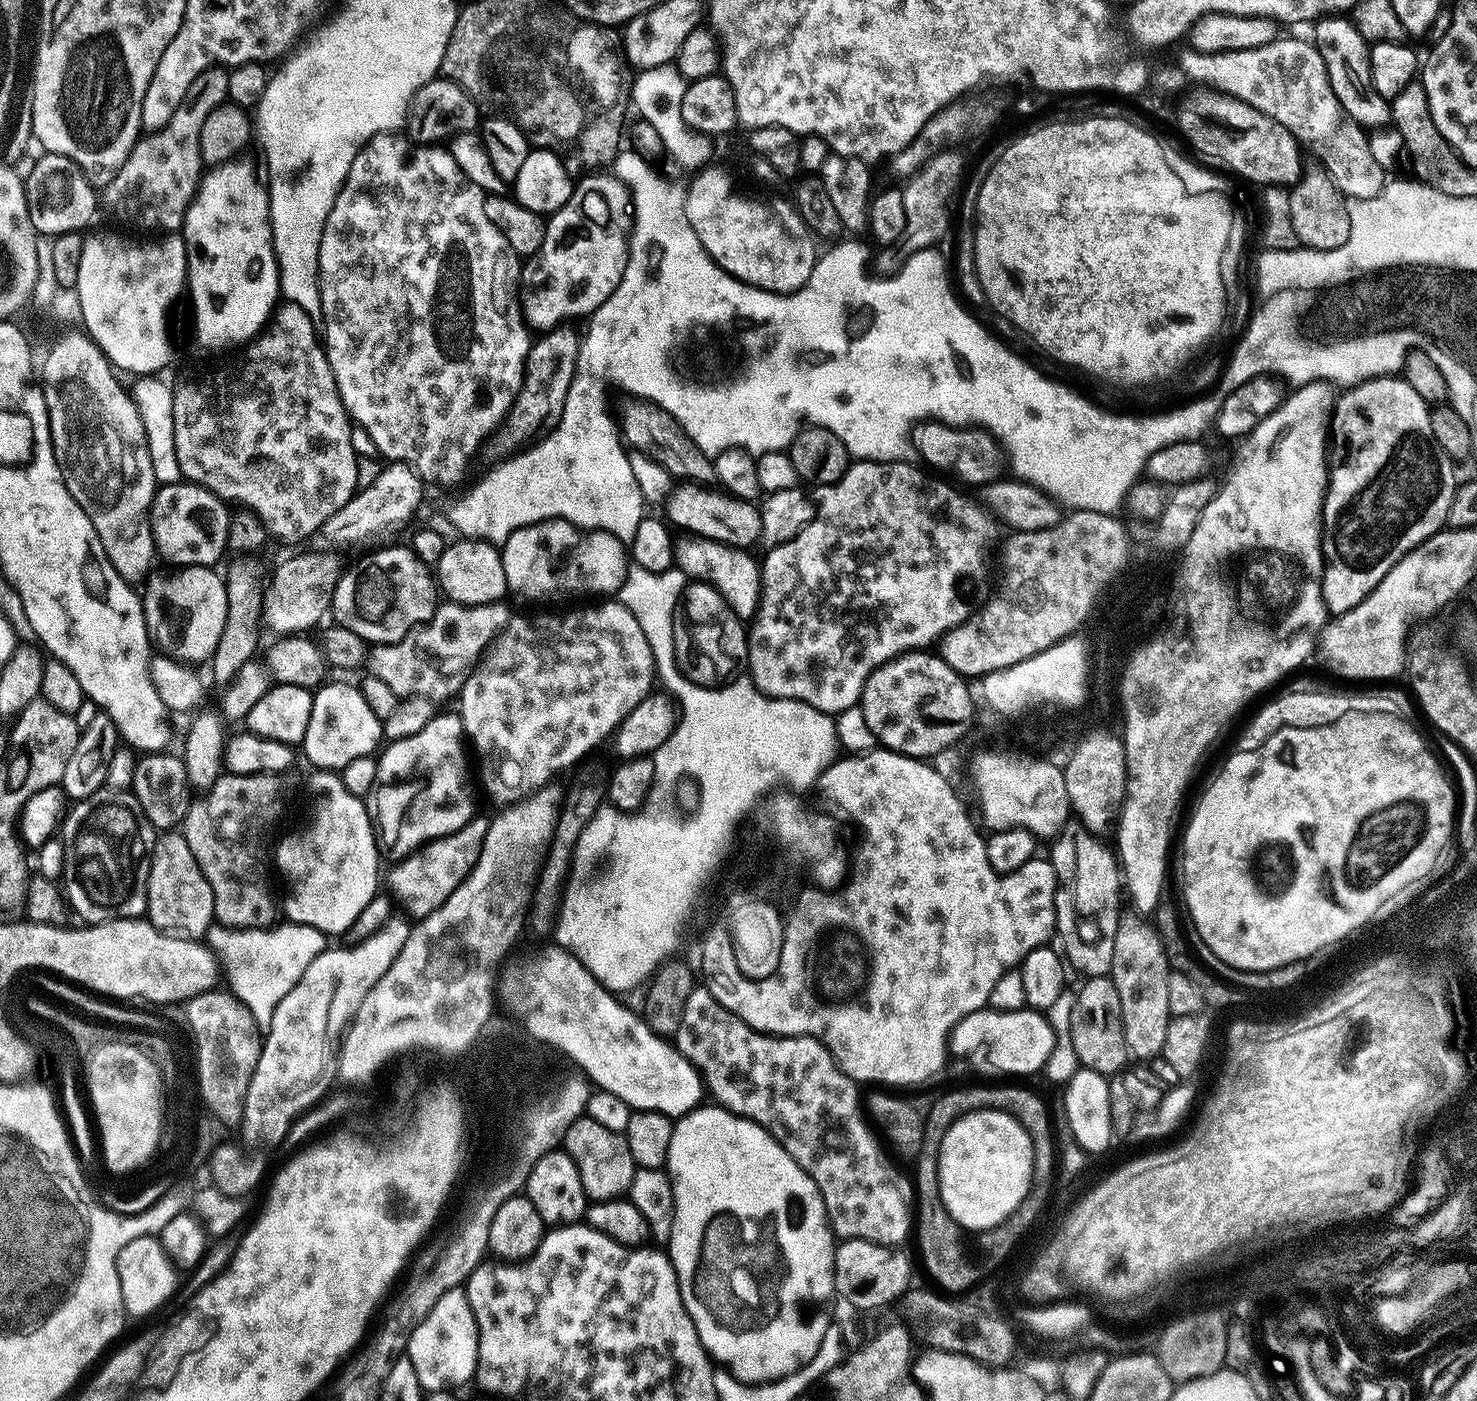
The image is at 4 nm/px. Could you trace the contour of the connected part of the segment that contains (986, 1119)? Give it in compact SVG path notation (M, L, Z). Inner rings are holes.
M971 1112L942 1138L940 1193L946 1210L973 1232L997 1228L1028 1196L1032 1186L1032 1140L1011 1112Z

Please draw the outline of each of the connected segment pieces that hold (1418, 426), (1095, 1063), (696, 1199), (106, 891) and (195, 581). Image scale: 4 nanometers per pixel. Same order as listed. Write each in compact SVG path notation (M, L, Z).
M1395 375L1377 376L1375 380L1365 380L1353 387L1348 396L1348 401L1343 404L1338 412L1338 420L1341 420L1340 428L1348 436L1353 436L1352 448L1356 453L1345 464L1340 464L1331 469L1328 485L1328 495L1324 498L1324 523L1322 532L1322 547L1324 549L1324 575L1320 578L1320 594L1324 599L1324 607L1333 617L1341 616L1349 612L1358 602L1362 602L1386 578L1386 574L1402 559L1407 552L1413 552L1424 540L1429 540L1435 532L1441 531L1448 523L1448 511L1450 502L1456 493L1458 477L1452 467L1454 461L1451 456L1445 454L1438 442L1434 442L1434 434L1430 434L1430 405L1410 386L1403 378Z
M1094 976L1083 981L1080 992L1074 1002L1074 1010L1070 1018L1070 1034L1074 1038L1074 1054L1078 1054L1081 1068L1089 1068L1106 1077L1113 1077L1123 1073L1124 1063L1130 1060L1128 1042L1124 1033L1122 1020L1122 1002L1118 998L1118 990L1108 976Z
M719 1106L704 1107L693 1108L685 1116L679 1117L672 1126L666 1171L672 1181L674 1222L666 1245L666 1255L676 1271L682 1302L708 1355L717 1365L723 1366L736 1380L744 1384L770 1384L773 1380L781 1380L809 1364L822 1346L824 1335L830 1327L828 1315L832 1312L832 1296L836 1292L837 1241L828 1241L830 1225L826 1206L806 1192L808 1188L810 1190L813 1187L812 1180L806 1174L806 1170L802 1170L802 1166L798 1166L798 1162L794 1162L794 1158L786 1154L786 1150L778 1141L760 1124L755 1124L745 1116L735 1116L733 1112Z
M100 790L93 800L81 799L76 806L62 824L62 840L70 857L70 876L72 872L81 894L94 907L105 908L116 918L143 917L149 906L146 876L142 871L146 844L144 848L140 841L140 803L128 790Z
M185 565L173 570L172 572L159 572L159 570L153 571L144 582L144 600L142 599L142 607L144 610L144 621L148 628L148 633L153 640L153 643L159 647L158 650L165 656L171 658L180 664L192 664L188 662L200 662L202 660L207 661L211 659L214 650L217 648L218 639L221 638L222 629L225 625L226 620L226 606L228 605L228 589L225 579L220 577L214 572L216 571L209 565Z

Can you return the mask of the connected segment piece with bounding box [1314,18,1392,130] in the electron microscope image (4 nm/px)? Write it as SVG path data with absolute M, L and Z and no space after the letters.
M1320 18L1315 21L1316 37L1314 43L1326 62L1328 77L1332 89L1341 106L1348 111L1365 130L1380 128L1392 124L1392 105L1372 85L1372 67L1370 66L1370 45L1358 34L1358 30L1348 18Z

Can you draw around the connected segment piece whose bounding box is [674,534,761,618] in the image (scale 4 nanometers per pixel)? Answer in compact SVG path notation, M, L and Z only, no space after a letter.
M680 534L674 540L674 564L685 577L696 582L707 582L722 594L722 598L741 618L756 615L756 605L760 596L761 565L746 556L745 549L734 548L722 541L693 534Z

